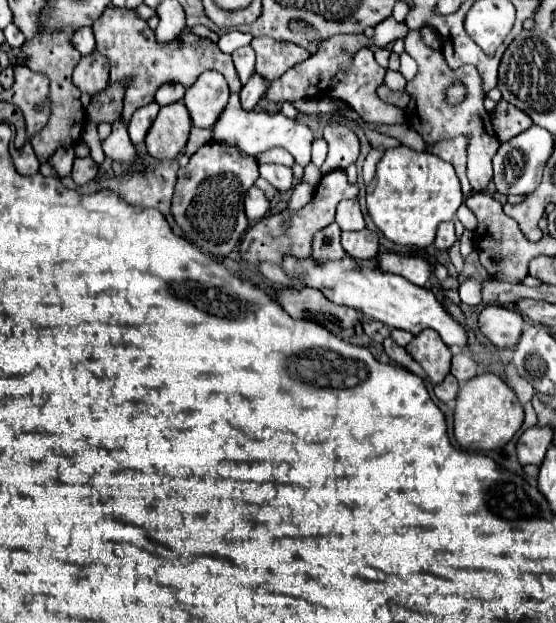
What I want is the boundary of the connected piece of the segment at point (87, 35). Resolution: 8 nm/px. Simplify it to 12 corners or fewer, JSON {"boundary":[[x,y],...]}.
{"boundary":[[78,28],[72,36],[72,46],[80,54],[94,52],[94,32]]}

